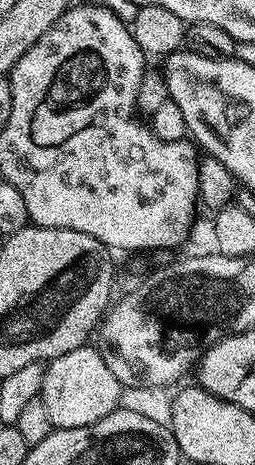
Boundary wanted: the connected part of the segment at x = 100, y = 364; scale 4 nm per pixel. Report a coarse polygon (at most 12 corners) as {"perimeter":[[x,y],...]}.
{"perimeter":[[95,349],[48,362],[45,407],[55,429],[120,408],[117,374]]}

